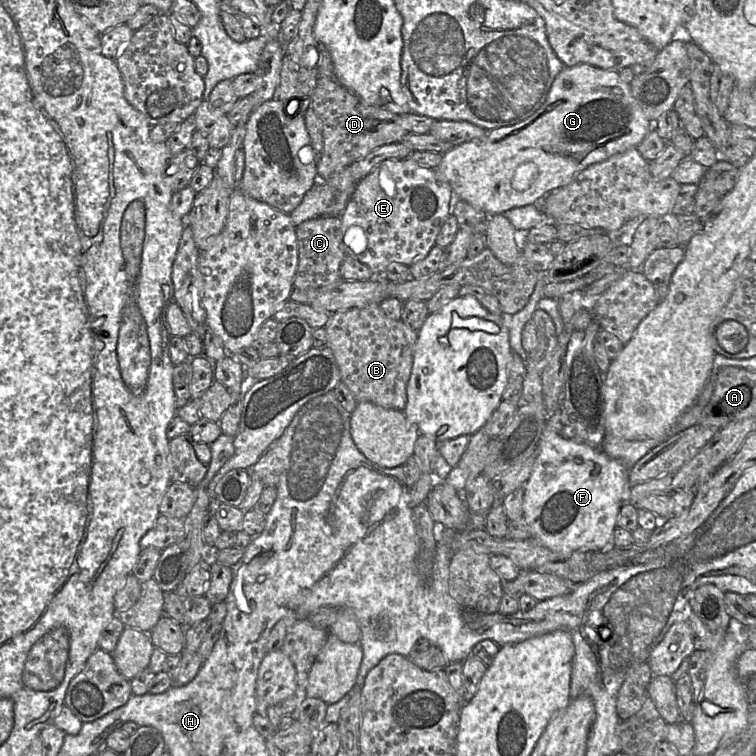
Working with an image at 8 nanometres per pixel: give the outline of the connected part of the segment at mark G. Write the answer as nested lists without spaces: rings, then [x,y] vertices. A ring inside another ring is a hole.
[[[590,64],[565,66],[554,79],[541,108],[530,118],[454,146],[442,155],[435,170],[450,185],[455,199],[463,200],[489,215],[503,215],[513,208],[538,203],[552,191],[571,183],[589,166],[637,147],[653,128],[654,124],[633,96],[630,83],[623,81],[618,71]]]

